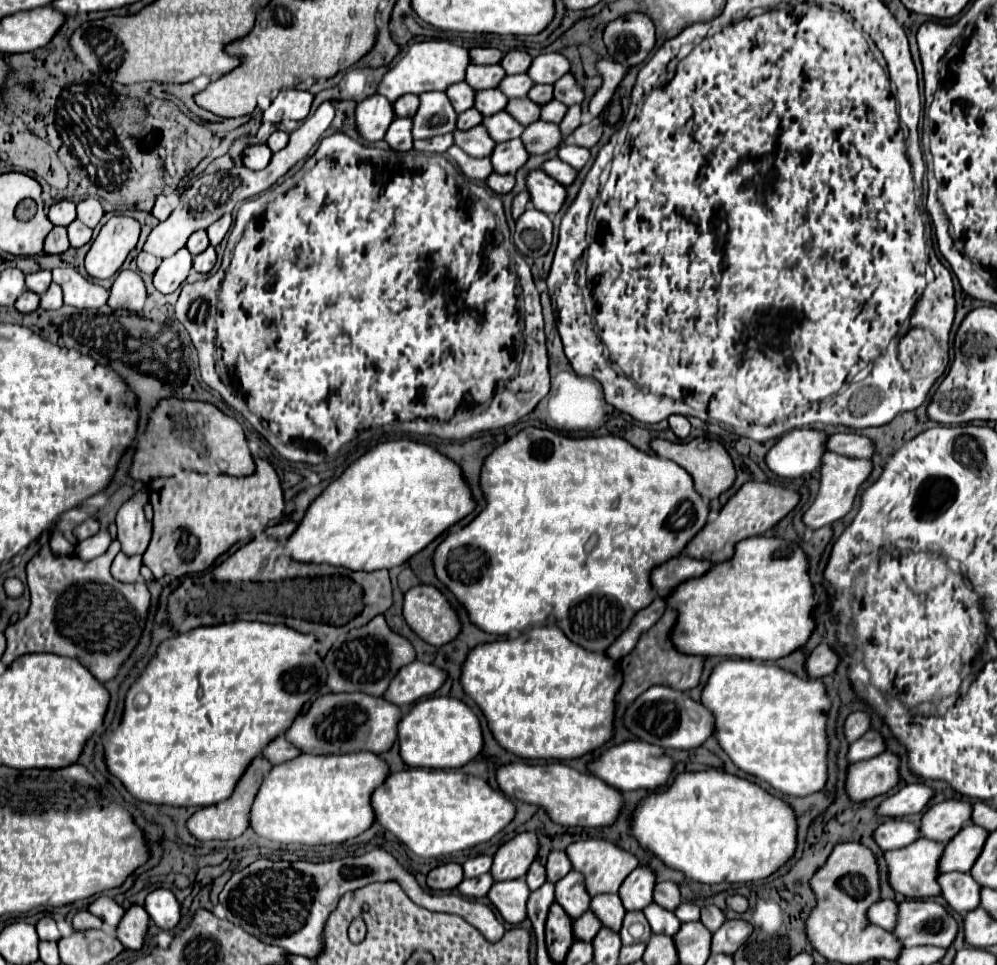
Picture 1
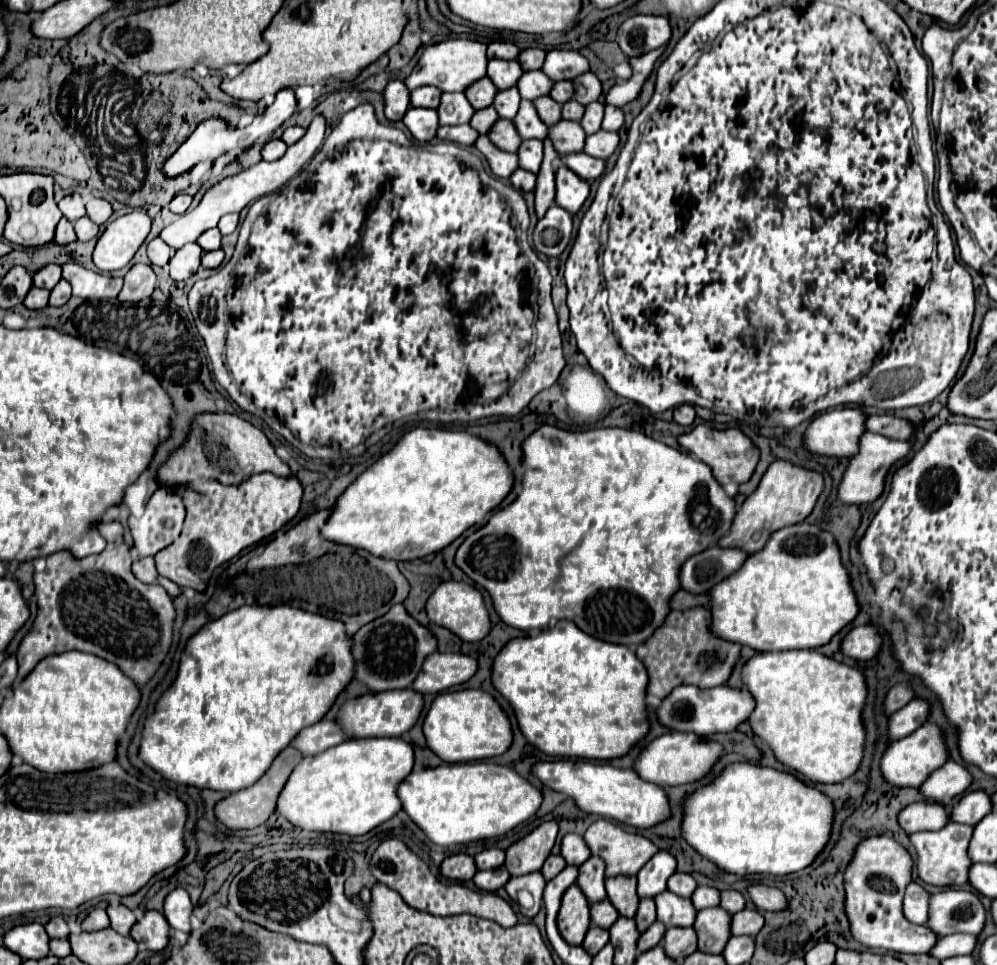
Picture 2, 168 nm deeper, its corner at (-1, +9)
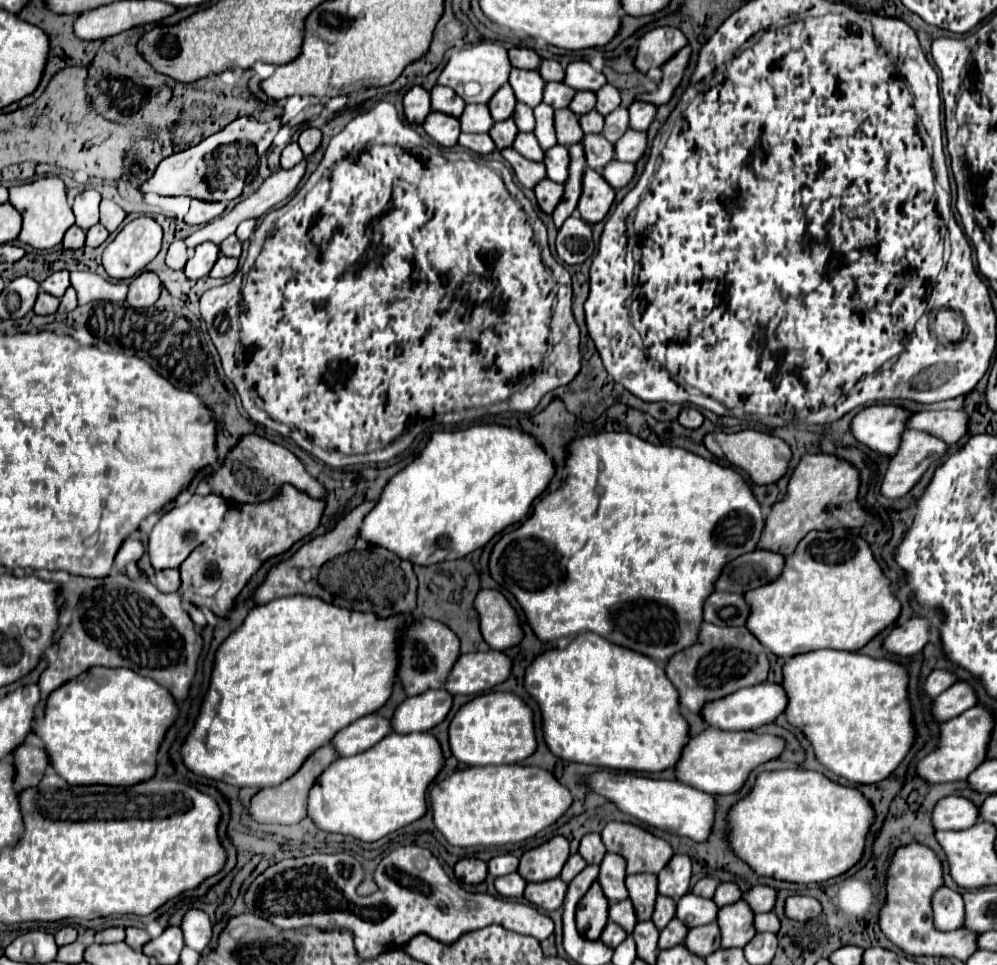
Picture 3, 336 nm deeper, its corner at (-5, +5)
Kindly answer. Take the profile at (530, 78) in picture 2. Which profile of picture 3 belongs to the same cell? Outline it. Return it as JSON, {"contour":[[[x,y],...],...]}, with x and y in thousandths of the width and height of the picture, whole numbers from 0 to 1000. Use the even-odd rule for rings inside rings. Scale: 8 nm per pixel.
{"contour":[[[550,86],[546,92],[546,107],[554,109],[556,113],[564,113],[564,111],[572,109],[576,98],[578,98],[578,92],[570,90],[566,86]]]}

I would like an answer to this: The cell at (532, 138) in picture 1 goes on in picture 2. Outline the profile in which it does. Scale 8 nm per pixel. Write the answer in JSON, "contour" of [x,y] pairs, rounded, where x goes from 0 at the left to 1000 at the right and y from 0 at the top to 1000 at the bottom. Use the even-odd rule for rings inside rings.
{"contour":[[[564,123],[556,130],[550,130],[550,144],[554,146],[556,154],[562,161],[570,161],[570,159],[584,156],[588,138],[586,138],[586,134],[582,134],[580,125]]]}

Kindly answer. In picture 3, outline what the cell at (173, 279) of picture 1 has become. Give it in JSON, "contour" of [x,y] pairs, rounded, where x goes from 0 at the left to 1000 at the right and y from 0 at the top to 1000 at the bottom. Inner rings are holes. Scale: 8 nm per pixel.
{"contour":[[[213,250],[199,254],[195,260],[195,266],[191,266],[187,273],[187,279],[185,279],[187,287],[189,289],[201,289],[201,287],[209,285],[211,279],[215,277],[219,264],[221,264],[221,254],[217,254]]]}

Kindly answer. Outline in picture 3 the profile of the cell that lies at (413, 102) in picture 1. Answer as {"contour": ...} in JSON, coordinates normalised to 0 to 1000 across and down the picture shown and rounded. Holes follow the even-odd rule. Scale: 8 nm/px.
{"contour":[[[437,88],[431,96],[433,96],[433,115],[445,115],[445,117],[455,119],[455,121],[463,119],[467,107],[451,90]]]}

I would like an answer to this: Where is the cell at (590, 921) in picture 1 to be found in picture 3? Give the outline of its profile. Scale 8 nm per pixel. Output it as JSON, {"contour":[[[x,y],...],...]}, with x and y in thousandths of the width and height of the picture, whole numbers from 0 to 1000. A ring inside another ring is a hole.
{"contour":[[[628,932],[628,934],[622,934],[622,936],[612,938],[612,954],[620,956],[628,967],[634,967],[636,965],[636,959],[640,956],[634,934]]]}

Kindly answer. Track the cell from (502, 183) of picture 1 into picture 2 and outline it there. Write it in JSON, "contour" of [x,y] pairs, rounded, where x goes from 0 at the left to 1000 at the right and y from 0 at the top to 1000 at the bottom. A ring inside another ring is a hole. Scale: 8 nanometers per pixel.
{"contour":[[[518,175],[514,181],[512,181],[512,190],[516,196],[524,196],[524,198],[534,198],[536,196],[536,190],[538,190],[538,181],[536,179],[530,179],[526,175]]]}

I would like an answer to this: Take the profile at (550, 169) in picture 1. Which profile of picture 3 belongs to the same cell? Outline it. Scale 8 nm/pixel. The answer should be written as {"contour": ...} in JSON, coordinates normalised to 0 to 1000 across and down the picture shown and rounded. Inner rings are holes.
{"contour":[[[614,167],[604,175],[604,183],[608,183],[608,188],[616,196],[628,194],[634,188],[636,179],[638,179],[638,169],[626,169],[626,167]]]}

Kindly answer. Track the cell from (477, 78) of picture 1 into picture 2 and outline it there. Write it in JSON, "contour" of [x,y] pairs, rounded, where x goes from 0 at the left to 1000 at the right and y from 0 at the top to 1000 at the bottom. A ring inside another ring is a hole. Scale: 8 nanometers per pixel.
{"contour":[[[491,61],[487,69],[487,78],[499,92],[510,92],[516,90],[518,84],[522,82],[522,65],[518,61],[506,63],[506,61]]]}

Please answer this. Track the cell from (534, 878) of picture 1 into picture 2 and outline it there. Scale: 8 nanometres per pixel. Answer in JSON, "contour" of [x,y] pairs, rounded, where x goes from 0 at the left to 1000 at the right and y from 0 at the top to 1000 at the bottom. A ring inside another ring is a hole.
{"contour":[[[552,886],[552,888],[546,892],[546,896],[544,896],[542,903],[544,903],[546,911],[552,913],[552,911],[558,909],[566,898],[568,898],[568,892],[566,892],[562,886]]]}

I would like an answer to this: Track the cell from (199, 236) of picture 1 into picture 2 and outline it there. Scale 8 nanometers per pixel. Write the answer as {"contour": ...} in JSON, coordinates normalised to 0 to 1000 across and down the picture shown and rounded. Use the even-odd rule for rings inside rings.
{"contour":[[[209,237],[209,239],[205,239],[199,248],[197,248],[197,252],[205,258],[205,260],[213,260],[213,258],[221,258],[221,239],[219,237]]]}

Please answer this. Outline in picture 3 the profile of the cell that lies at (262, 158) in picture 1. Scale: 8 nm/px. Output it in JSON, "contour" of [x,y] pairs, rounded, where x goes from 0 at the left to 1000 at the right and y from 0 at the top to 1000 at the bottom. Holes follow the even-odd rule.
{"contour":[[[291,148],[285,156],[283,156],[283,175],[293,175],[295,171],[299,171],[305,165],[303,154],[299,152],[299,148]]]}

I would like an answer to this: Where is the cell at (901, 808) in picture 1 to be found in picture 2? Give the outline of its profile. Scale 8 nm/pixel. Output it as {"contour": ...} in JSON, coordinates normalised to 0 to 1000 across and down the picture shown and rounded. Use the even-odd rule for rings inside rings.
{"contour":[[[951,789],[931,803],[931,807],[921,816],[929,830],[953,830],[959,824],[965,824],[973,813],[973,801],[967,793]]]}

